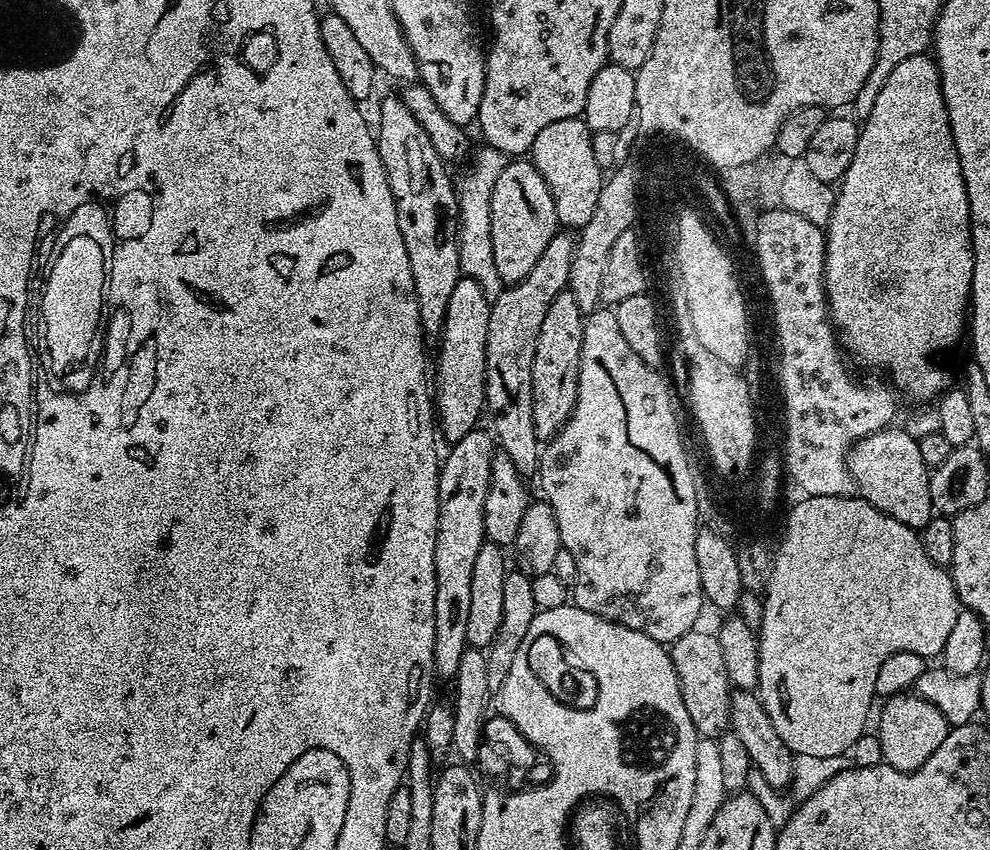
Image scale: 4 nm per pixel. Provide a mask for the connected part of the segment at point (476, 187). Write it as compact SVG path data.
M481 147L476 157L473 155L472 168L461 174L456 184L456 194L460 201L460 271L467 279L476 280L489 298L495 298L502 290L498 270L494 267L494 246L490 242L490 194L494 194L494 182L502 174L506 163L503 152Z

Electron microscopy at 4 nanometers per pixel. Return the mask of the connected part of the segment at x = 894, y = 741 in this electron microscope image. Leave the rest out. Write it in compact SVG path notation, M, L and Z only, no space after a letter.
M915 694L889 696L883 701L884 709L880 712L880 729L878 735L882 742L884 763L900 772L918 770L942 746L948 736L950 725L948 719L930 702Z

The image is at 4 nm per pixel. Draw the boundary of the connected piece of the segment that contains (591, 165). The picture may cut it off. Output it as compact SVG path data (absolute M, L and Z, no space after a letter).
M580 118L550 122L550 126L546 126L538 138L534 138L530 153L533 166L538 174L542 174L542 178L546 178L546 186L550 186L557 221L568 230L583 228L586 222L590 222L594 206L598 206L602 169L598 162L594 162L592 133L592 129Z

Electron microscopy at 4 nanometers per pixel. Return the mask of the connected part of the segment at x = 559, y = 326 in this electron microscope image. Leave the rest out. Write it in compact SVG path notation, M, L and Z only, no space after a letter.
M562 291L546 310L532 367L534 386L534 430L541 442L556 436L576 405L578 398L578 370L582 358L582 332L585 313L578 310L578 302L570 291Z

